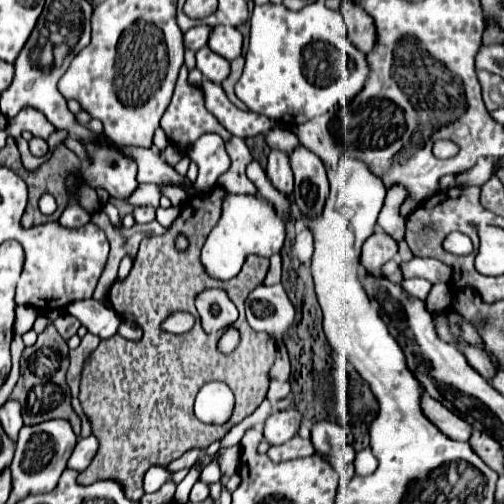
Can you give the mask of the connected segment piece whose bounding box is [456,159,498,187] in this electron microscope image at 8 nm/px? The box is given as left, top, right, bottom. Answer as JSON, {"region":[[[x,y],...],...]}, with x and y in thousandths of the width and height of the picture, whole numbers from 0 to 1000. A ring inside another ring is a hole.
{"region":[[[952,315],[933,339],[905,347],[905,367],[917,367],[917,371],[960,367],[976,351],[976,343],[984,335],[984,323],[988,323],[984,315]]]}

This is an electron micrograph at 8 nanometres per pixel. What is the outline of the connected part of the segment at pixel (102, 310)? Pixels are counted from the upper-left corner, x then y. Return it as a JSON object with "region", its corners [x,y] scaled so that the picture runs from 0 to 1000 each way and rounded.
{"region":[[[190,593],[147,597],[131,609],[131,617],[147,625],[179,661],[194,665],[198,673],[222,669],[234,657],[234,645],[242,641],[242,629],[234,629],[222,613],[206,609]]]}

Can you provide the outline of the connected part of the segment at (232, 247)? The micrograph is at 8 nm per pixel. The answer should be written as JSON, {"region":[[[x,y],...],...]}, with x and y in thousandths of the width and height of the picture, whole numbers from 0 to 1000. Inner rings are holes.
{"region":[[[448,379],[440,395],[440,431],[429,450],[417,458],[401,490],[401,530],[405,538],[433,558],[448,558],[476,542],[492,506],[536,510],[556,502],[567,470],[563,435],[548,423],[544,407],[524,399],[516,387],[468,387]]]}

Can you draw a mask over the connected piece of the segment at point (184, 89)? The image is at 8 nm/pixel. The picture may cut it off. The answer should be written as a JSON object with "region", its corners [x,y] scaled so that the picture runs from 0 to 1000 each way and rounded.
{"region":[[[361,129],[361,141],[357,141],[357,153],[353,153],[353,165],[349,165],[349,181],[345,181],[345,192],[341,192],[341,204],[337,212],[329,216],[321,240],[317,240],[317,252],[325,256],[325,264],[333,268],[333,280],[357,296],[365,308],[373,304],[373,296],[405,268],[405,264],[433,264],[444,280],[456,276],[452,260],[433,244],[433,236],[425,236],[425,228],[409,216],[405,208],[405,181],[389,169],[381,169],[373,161],[373,133]]]}

